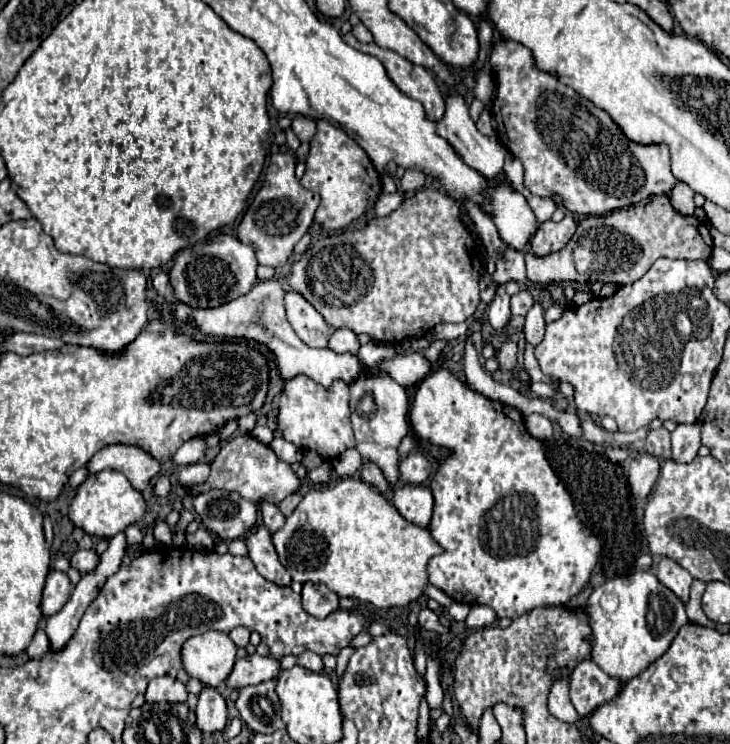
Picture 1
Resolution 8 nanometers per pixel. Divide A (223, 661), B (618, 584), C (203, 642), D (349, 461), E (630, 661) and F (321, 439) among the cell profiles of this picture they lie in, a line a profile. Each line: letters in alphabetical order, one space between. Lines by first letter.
A C
B E
D
F

